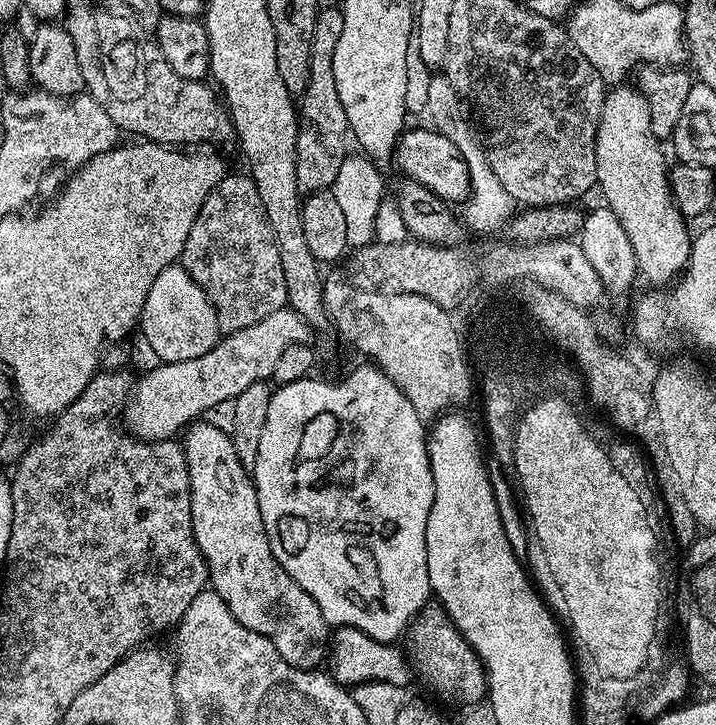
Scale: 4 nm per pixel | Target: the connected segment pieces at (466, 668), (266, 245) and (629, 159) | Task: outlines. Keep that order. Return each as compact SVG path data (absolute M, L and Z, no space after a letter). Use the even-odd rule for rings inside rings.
M439 606L425 607L412 621L407 633L408 648L406 647L406 656L410 661L411 667L420 675L420 680L432 692L437 692L444 700L453 700L456 704L470 704L466 706L476 706L479 700L485 699L488 690L488 678L483 664L480 663L480 657L476 655L474 649L464 640L459 630L452 624L452 619L445 614L443 608Z
M228 174L216 183L216 189L206 198L198 218L194 218L194 226L190 226L190 234L179 259L190 278L194 278L194 282L198 282L198 286L202 286L202 290L207 294L216 311L220 331L224 334L237 332L246 326L254 326L270 314L274 314L274 310L288 304L286 279L283 278L279 258L282 244L281 241L276 241L277 229L272 227L266 218L258 186L252 181L251 175L243 175Z
M616 86L616 88L607 93L604 97L604 105L600 111L600 121L598 122L598 134L596 135L596 182L598 192L604 195L603 203L618 218L618 222L622 222L622 230L626 230L626 238L630 238L630 246L634 246L634 258L636 259L636 270L641 277L644 276L652 284L668 284L671 285L683 273L688 259L690 258L690 250L692 249L693 237L688 236L689 221L679 211L676 206L675 198L672 196L671 186L669 184L669 169L664 166L664 156L660 153L662 148L661 141L656 139L654 130L650 126L650 106L646 102L646 98L642 98L642 94L635 87L620 88L624 86Z

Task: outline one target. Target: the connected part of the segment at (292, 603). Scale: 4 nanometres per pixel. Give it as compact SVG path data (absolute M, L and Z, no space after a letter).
M193 422L188 425L183 433L183 436L185 436L184 440L182 439L182 447L184 457L186 458L186 466L188 467L188 477L190 478L190 518L192 519L192 529L194 530L194 538L198 542L198 550L203 554L204 561L208 567L208 584L211 591L216 592L218 598L222 598L222 602L226 602L230 614L234 614L234 618L238 618L238 622L242 622L242 626L246 626L246 630L254 630L254 634L262 634L266 637L274 646L274 650L278 650L278 654L282 654L282 658L286 658L286 662L290 666L301 668L306 672L319 669L325 663L326 653L329 651L330 626L326 622L326 618L322 618L322 610L318 610L318 602L314 602L314 598L310 598L310 594L306 594L306 590L302 590L302 586L298 586L298 582L294 582L294 578L287 568L284 567L281 557L274 547L274 540L270 535L269 525L268 528L264 525L266 517L264 511L260 509L256 485L252 483L249 469L238 458L238 450L234 448L231 435L225 429L223 432L216 424L200 423L204 422Z

